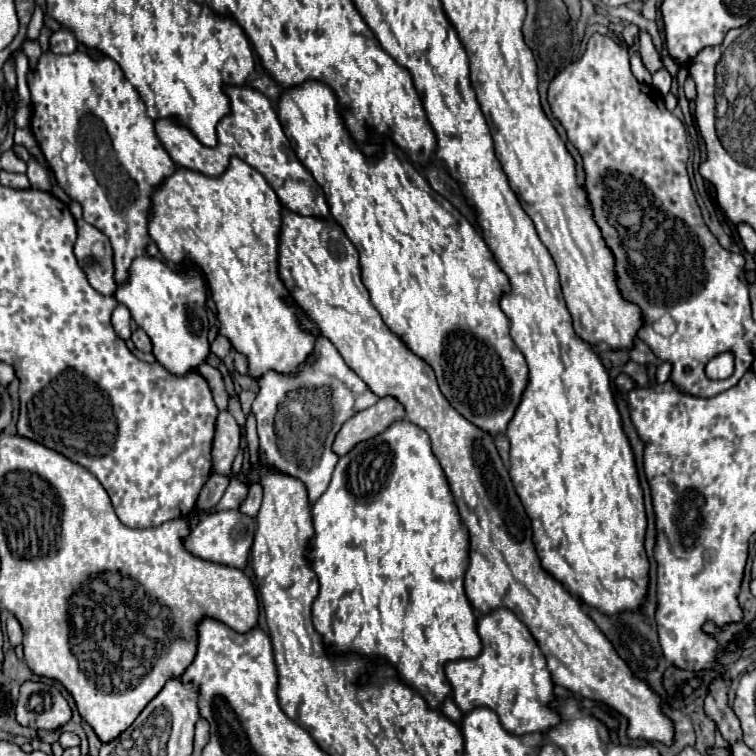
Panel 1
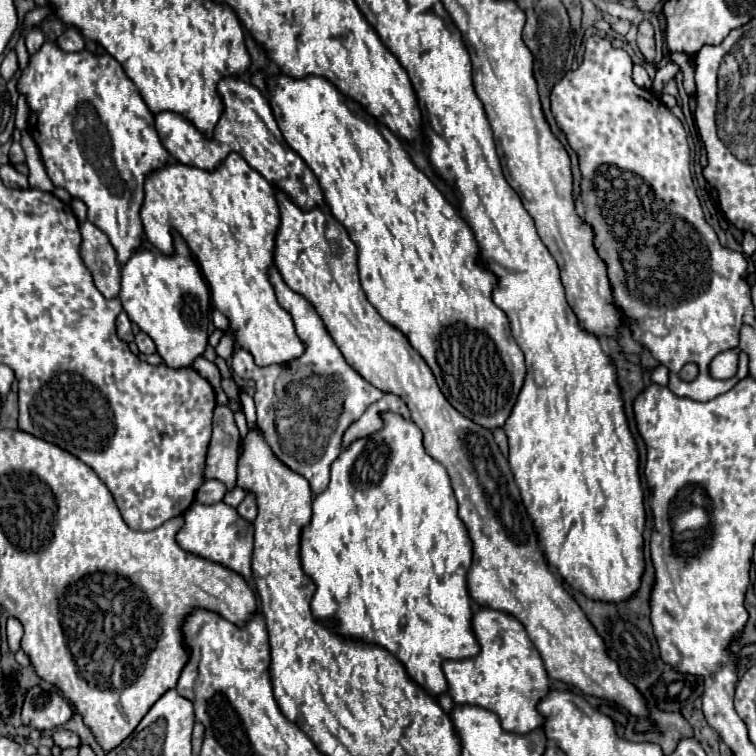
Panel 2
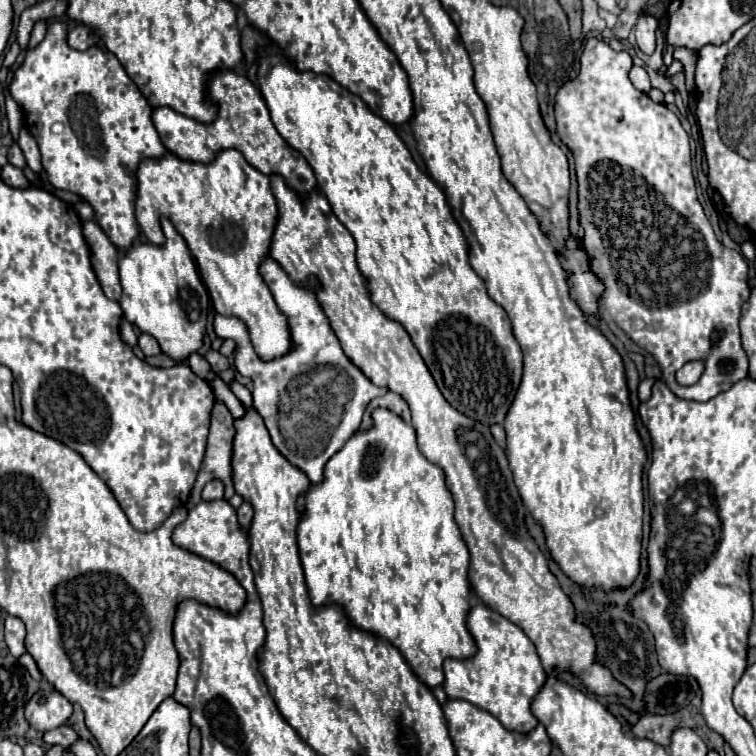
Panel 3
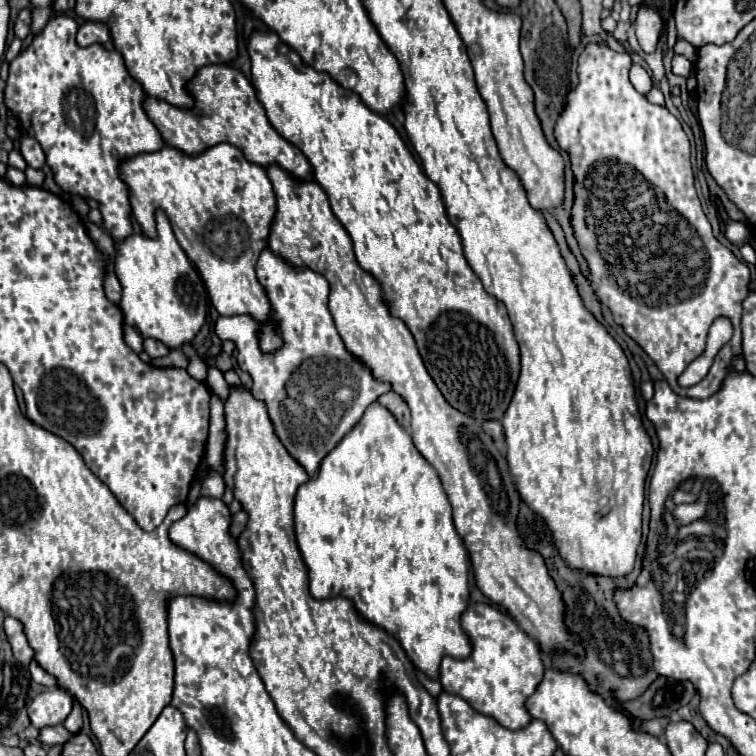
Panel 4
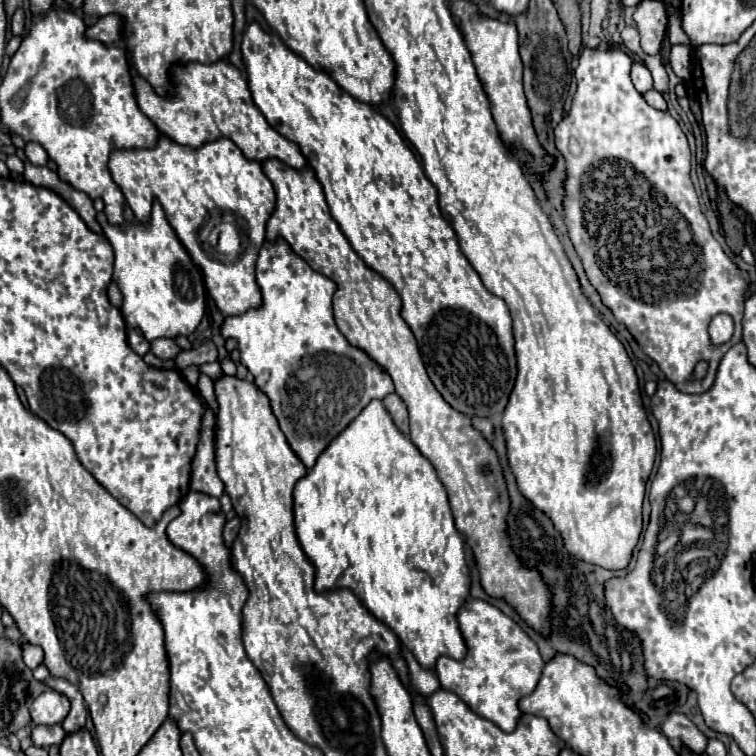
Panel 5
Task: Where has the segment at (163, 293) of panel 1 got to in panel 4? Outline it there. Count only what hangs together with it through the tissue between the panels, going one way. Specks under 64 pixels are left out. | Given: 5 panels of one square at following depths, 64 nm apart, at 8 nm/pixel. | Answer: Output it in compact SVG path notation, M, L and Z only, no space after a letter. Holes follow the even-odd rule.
M156 210L156 238L138 232L124 240L114 240L114 248L114 274L122 284L120 310L124 322L140 330L144 338L162 340L168 348L190 342L206 320L208 294L194 264L178 244L166 214Z

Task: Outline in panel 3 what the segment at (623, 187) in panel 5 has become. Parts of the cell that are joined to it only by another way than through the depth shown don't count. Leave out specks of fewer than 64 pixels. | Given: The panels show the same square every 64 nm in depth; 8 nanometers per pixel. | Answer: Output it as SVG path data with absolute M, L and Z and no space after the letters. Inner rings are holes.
M590 38L584 46L584 52L580 56L580 74L576 80L566 82L562 86L562 92L558 92L556 96L556 132L560 136L560 140L568 146L568 150L574 156L574 166L576 166L576 176L578 176L578 222L582 226L582 244L586 254L590 256L590 264L592 264L592 272L602 280L604 284L604 292L602 292L602 306L606 306L606 310L610 312L612 320L640 346L646 348L648 354L654 356L654 360L658 362L662 376L666 380L666 384L670 384L670 390L686 400L710 400L714 398L718 392L724 392L726 388L730 388L730 384L734 384L734 380L742 380L742 376L748 376L748 358L740 346L740 328L738 328L738 320L740 320L740 308L744 304L744 300L750 296L750 288L748 288L748 264L746 258L742 254L738 254L736 250L730 250L726 246L722 246L716 240L716 234L698 202L696 196L696 186L694 186L694 176L692 176L692 164L690 164L690 142L688 142L688 134L684 132L680 120L676 118L674 112L670 112L664 104L656 104L652 102L644 92L636 90L628 78L628 72L632 68L632 58L628 52L614 52L604 40L598 38ZM632 320L644 320L646 326L654 326L654 330L642 328L642 330L632 330ZM722 328L726 332L726 336L712 346L710 342L710 334L712 330ZM690 360L706 360L706 370L702 374L702 378L698 380L698 384L694 386L680 386L676 382L676 372Z

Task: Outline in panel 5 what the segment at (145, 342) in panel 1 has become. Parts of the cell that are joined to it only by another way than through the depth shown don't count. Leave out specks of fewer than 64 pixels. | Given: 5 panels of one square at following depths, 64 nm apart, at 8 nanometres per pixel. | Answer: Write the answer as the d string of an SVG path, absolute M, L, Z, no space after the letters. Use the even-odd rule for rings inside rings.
M160 338L160 340L152 342L152 350L150 352L154 356L158 356L158 358L176 358L182 352L182 348L176 346L176 342L170 340L170 338Z

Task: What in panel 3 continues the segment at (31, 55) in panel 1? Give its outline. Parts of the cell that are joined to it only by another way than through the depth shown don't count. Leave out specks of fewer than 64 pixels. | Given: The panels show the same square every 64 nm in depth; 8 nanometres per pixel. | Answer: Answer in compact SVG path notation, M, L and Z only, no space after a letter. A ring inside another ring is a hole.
M38 20L32 28L32 36L30 36L30 48L34 48L36 44L40 44L44 40L44 34L46 34L46 20Z

